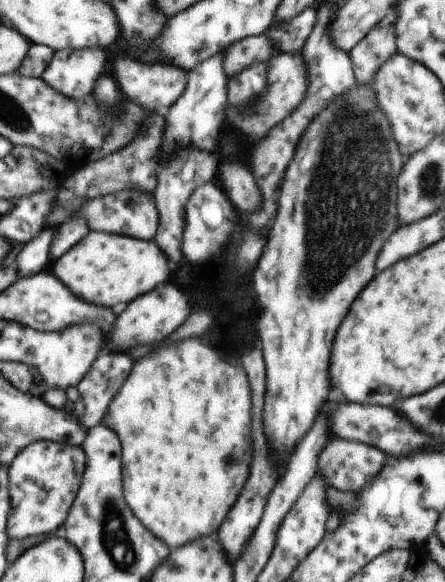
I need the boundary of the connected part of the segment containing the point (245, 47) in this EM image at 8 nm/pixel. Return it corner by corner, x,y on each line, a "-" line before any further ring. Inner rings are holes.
249,36
249,38
243,38
231,44
225,52
227,52
225,54
225,72
229,76
235,76
241,70
245,70
245,66
253,64
255,60
261,60
261,62
269,60
273,54
273,48
265,36

